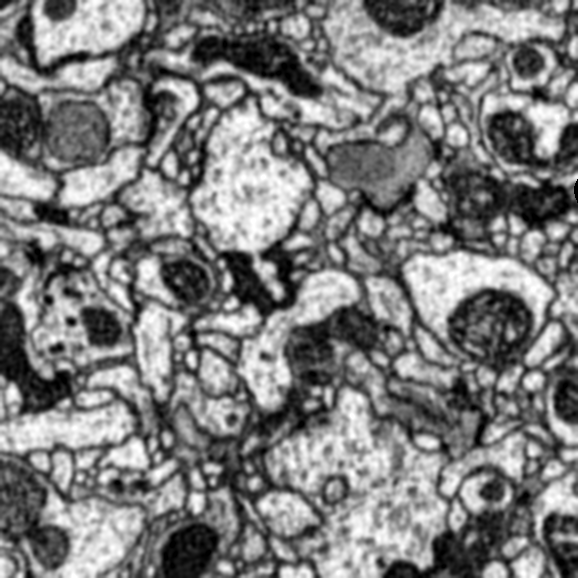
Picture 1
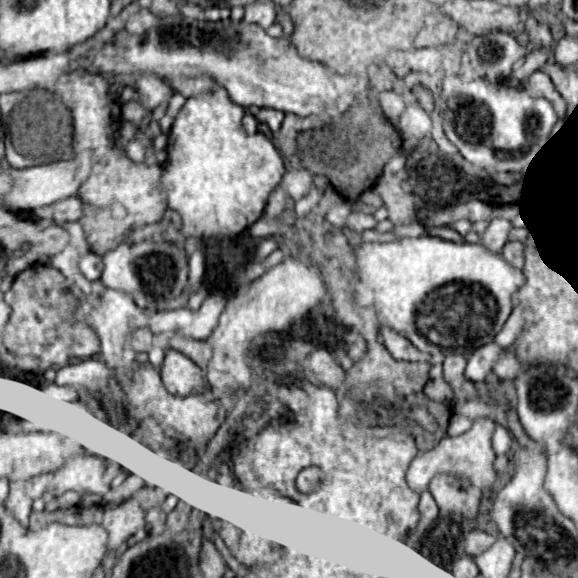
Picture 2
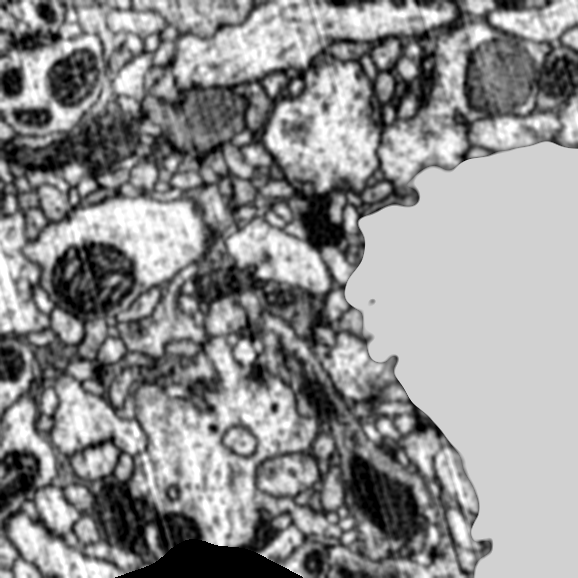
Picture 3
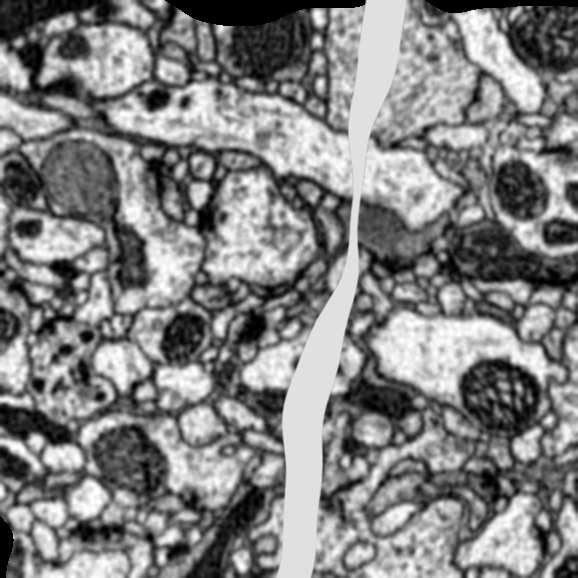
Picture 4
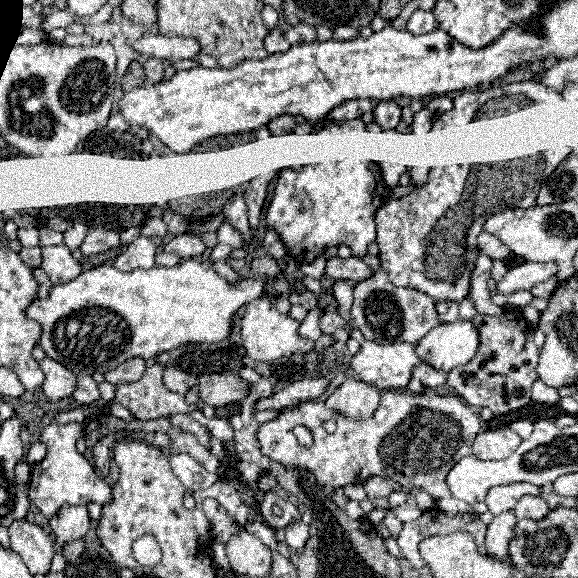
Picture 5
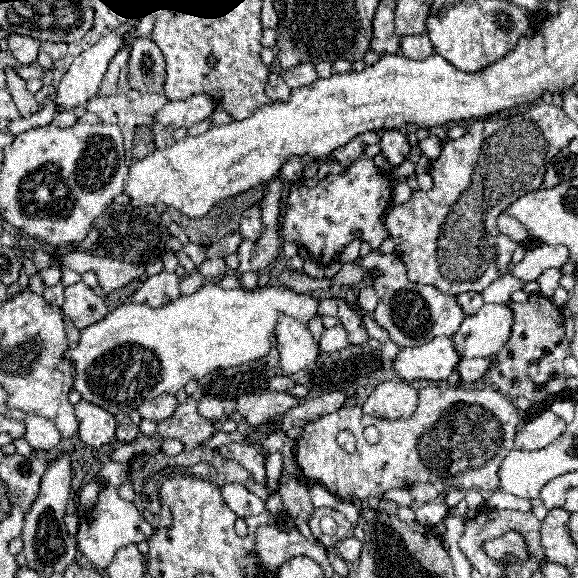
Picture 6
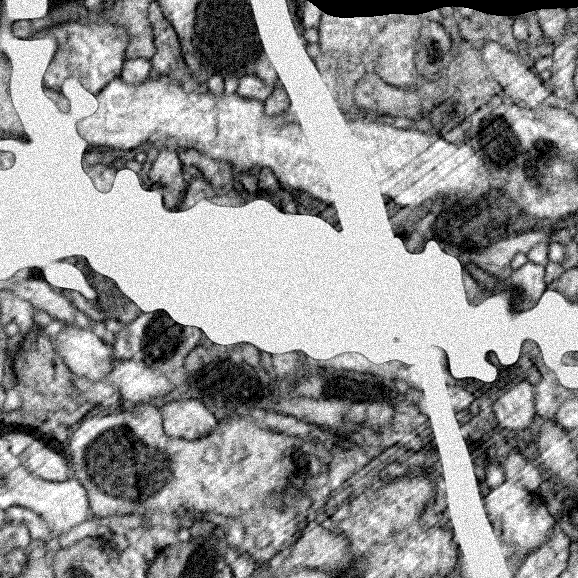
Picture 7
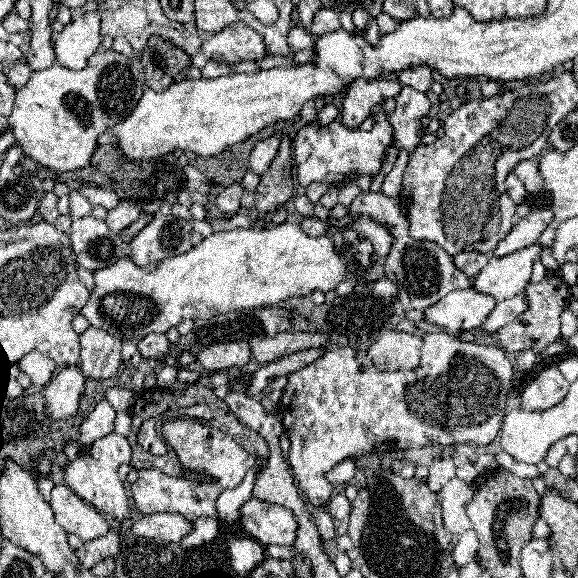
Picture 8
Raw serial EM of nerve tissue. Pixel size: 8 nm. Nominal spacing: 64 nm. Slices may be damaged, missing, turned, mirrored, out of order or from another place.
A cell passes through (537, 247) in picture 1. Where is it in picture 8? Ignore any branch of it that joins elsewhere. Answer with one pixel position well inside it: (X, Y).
(95, 248)

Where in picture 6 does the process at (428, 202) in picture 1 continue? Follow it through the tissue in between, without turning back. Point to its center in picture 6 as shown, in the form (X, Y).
(156, 291)

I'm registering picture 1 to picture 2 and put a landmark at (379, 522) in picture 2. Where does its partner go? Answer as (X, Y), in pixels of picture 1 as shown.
(405, 538)

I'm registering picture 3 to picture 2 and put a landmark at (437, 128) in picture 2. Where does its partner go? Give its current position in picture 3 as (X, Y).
(105, 89)

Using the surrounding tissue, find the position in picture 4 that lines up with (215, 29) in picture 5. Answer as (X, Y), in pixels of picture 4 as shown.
(401, 109)

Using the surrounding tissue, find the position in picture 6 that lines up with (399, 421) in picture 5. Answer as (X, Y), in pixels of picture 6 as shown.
(439, 419)

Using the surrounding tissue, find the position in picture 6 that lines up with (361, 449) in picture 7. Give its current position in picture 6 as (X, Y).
(232, 447)

